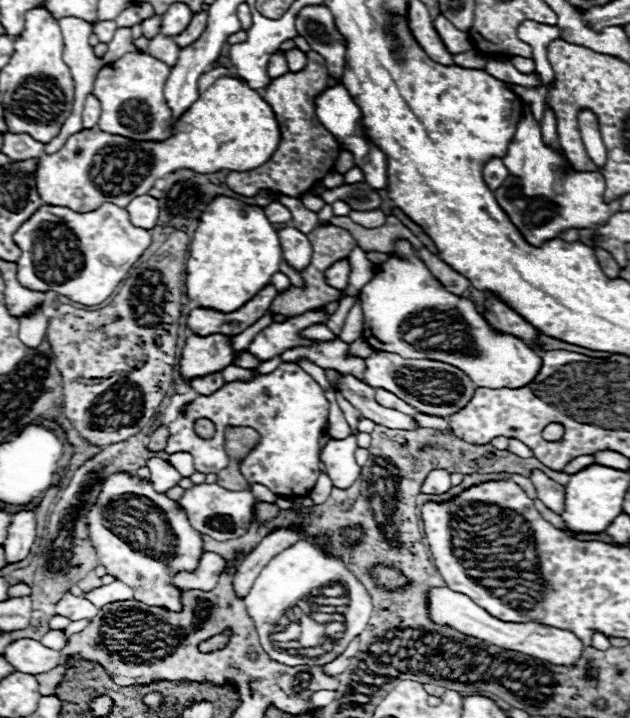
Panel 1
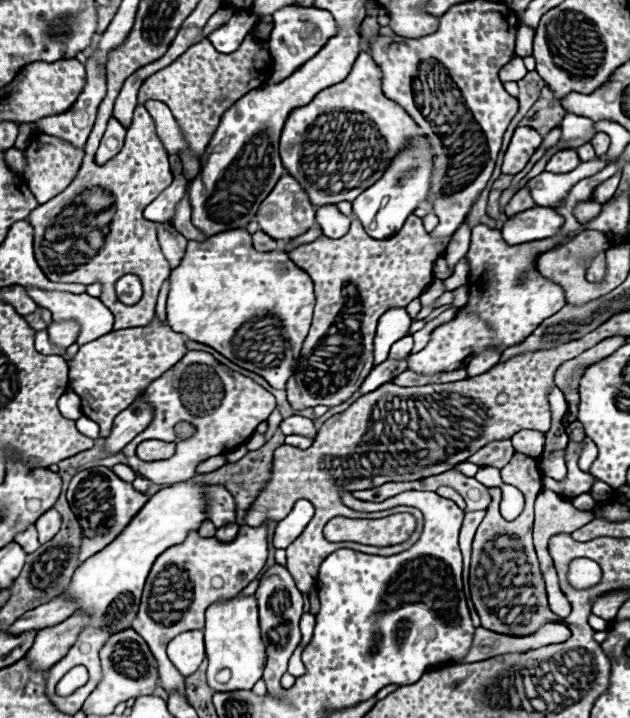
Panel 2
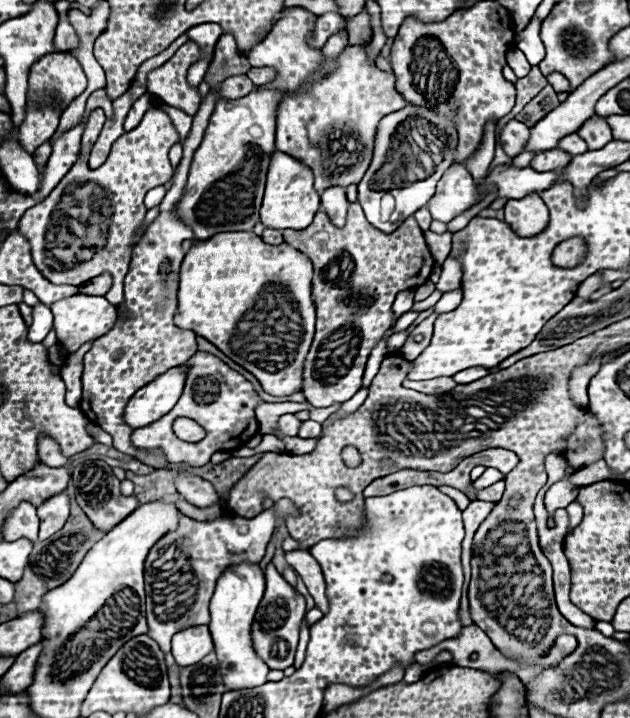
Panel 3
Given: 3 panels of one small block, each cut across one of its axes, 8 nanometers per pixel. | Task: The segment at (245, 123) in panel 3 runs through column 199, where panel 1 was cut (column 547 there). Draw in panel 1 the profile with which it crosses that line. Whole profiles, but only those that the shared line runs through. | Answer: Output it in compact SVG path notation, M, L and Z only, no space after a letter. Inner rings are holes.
M526 110L520 120L512 142L508 144L508 154L502 158L510 170L510 176L504 184L494 192L496 202L512 224L520 228L520 234L528 244L544 244L544 240L556 238L558 232L566 228L598 228L612 216L608 204L604 204L602 196L606 190L604 176L598 172L564 172L562 156L544 146L540 126L532 118L532 112Z

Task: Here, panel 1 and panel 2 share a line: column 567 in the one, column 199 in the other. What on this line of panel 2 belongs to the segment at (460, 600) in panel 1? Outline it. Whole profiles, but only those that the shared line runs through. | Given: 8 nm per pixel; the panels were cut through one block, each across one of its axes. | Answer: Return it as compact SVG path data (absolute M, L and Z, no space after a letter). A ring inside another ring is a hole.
M190 630L178 634L168 644L168 658L182 676L190 676L192 672L196 672L200 662L206 658L202 630Z

